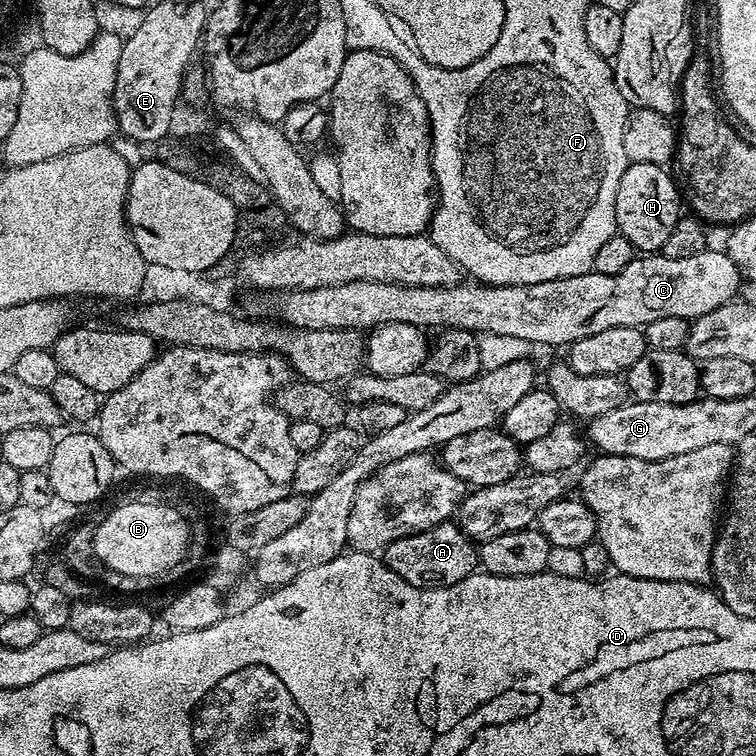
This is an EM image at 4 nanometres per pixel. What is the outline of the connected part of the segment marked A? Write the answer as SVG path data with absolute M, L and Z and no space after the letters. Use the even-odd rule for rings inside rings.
M445 522L438 526L430 526L430 530L400 534L400 537L389 539L382 550L382 559L386 567L394 570L398 578L410 582L410 586L419 588L445 588L454 586L454 582L462 582L478 568L478 548L470 537L461 530L459 523Z

